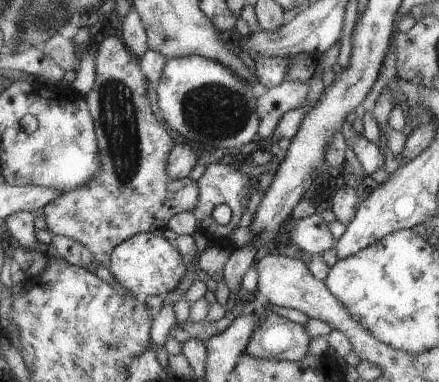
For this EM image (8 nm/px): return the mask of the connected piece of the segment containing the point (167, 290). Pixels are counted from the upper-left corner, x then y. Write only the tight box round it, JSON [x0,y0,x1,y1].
[108,232,188,298]

